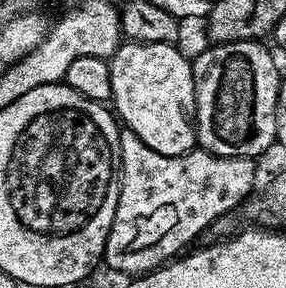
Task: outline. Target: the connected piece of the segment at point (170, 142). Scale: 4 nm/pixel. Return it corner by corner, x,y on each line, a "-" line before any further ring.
127,41
116,49
109,64
110,104
125,128
133,131
145,147
153,147
157,155
180,157
191,153
197,145
195,80
192,62
181,55
177,45

